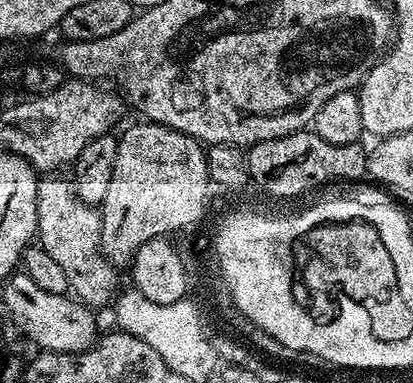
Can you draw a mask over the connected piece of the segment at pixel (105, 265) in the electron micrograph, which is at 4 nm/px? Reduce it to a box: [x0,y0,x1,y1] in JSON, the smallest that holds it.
[37,177,119,309]

